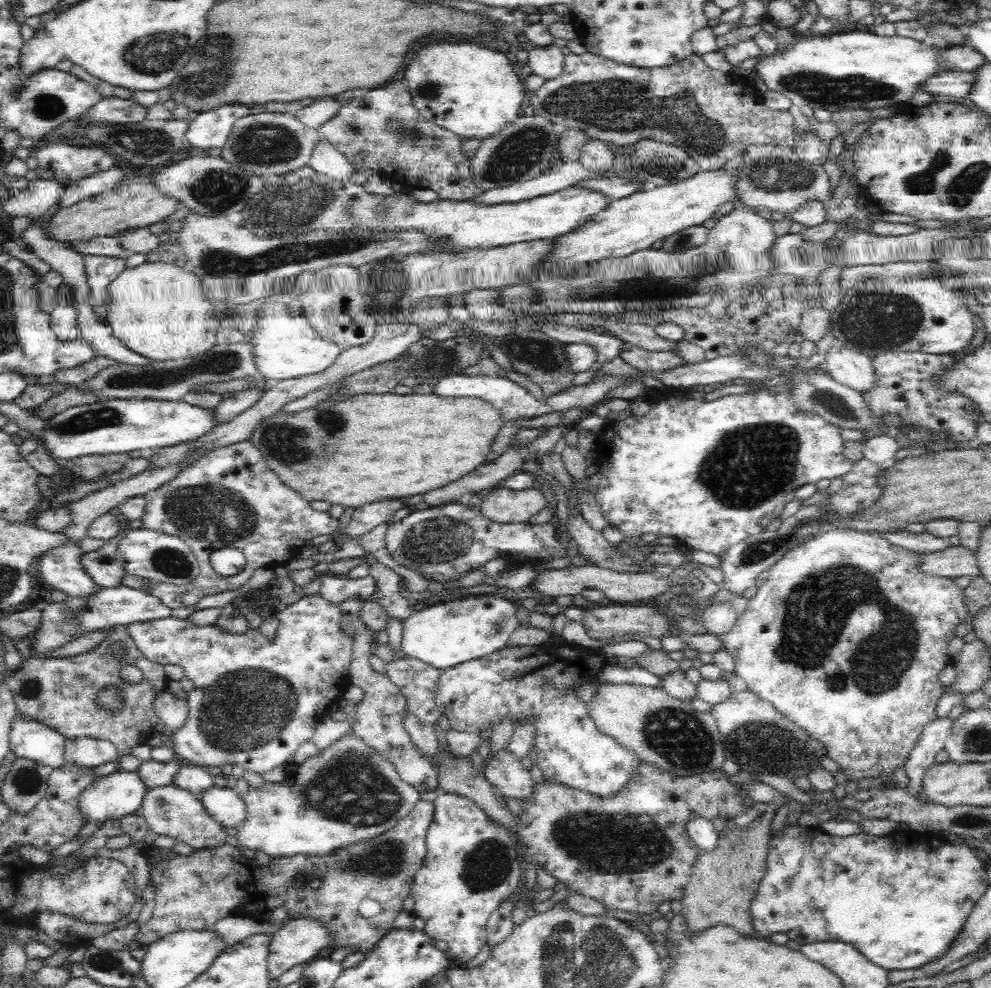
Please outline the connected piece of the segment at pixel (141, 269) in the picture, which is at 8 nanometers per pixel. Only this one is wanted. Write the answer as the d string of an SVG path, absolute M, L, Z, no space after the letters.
M164 261L149 262L126 267L108 288L105 304L104 323L110 334L117 338L128 350L152 361L167 361L194 357L211 349L215 344L216 328L219 321L214 315L214 305L204 297L200 279L186 267Z

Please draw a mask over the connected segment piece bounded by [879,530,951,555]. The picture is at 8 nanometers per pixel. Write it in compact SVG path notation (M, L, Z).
M898 530L898 532L881 533L879 536L904 550L920 555L940 552L951 547L947 538L938 538L926 532L910 533L905 530Z

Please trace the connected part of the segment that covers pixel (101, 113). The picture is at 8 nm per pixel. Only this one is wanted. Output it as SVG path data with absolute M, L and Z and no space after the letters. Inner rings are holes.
M112 97L100 99L81 116L89 124L128 124L140 122L146 116L147 107L136 104L132 99Z

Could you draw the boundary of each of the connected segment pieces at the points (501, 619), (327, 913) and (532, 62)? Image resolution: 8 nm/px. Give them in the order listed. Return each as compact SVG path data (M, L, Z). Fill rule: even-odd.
M499 594L458 596L428 603L425 609L414 610L403 624L402 651L442 671L482 658L509 642L510 636L519 627L516 610L516 602Z
M420 799L414 805L414 808L410 811L408 816L399 820L391 829L385 830L383 833L377 834L375 837L370 837L367 838L367 840L358 841L350 845L344 845L343 848L336 849L331 853L323 855L314 856L299 854L283 857L270 857L268 864L266 865L260 865L258 861L256 861L255 857L250 858L250 856L242 854L242 852L239 851L238 846L232 845L217 846L215 849L210 850L195 850L190 854L190 856L186 856L184 853L178 854L178 856L168 858L168 861L165 863L164 860L162 860L162 862L158 862L156 868L150 868L150 880L157 885L156 905L152 911L151 918L144 924L141 924L139 932L135 938L136 944L146 947L152 944L152 942L156 942L156 940L160 940L160 938L164 938L164 936L168 936L168 934L176 934L176 932L180 930L213 930L214 924L216 924L217 920L220 920L220 918L226 918L226 916L233 913L241 913L249 915L257 920L266 921L267 917L273 910L284 907L287 916L285 922L298 920L298 918L309 918L314 922L316 922L316 920L317 922L321 922L321 925L326 929L326 932L329 934L329 943L321 948L317 958L324 957L330 952L334 952L340 948L349 948L352 954L356 954L356 952L359 952L360 954L367 953L373 948L375 942L378 942L380 938L386 936L394 928L394 920L396 920L396 917L403 910L403 901L410 894L414 875L422 866L426 854L425 834L427 828L431 825L432 817L433 802ZM365 900L375 900L378 902L380 905L380 912L374 914L374 916L370 918L365 918L360 913L360 905Z
M550 43L548 46L529 48L527 64L534 74L544 80L556 78L565 68L566 55L562 47Z

